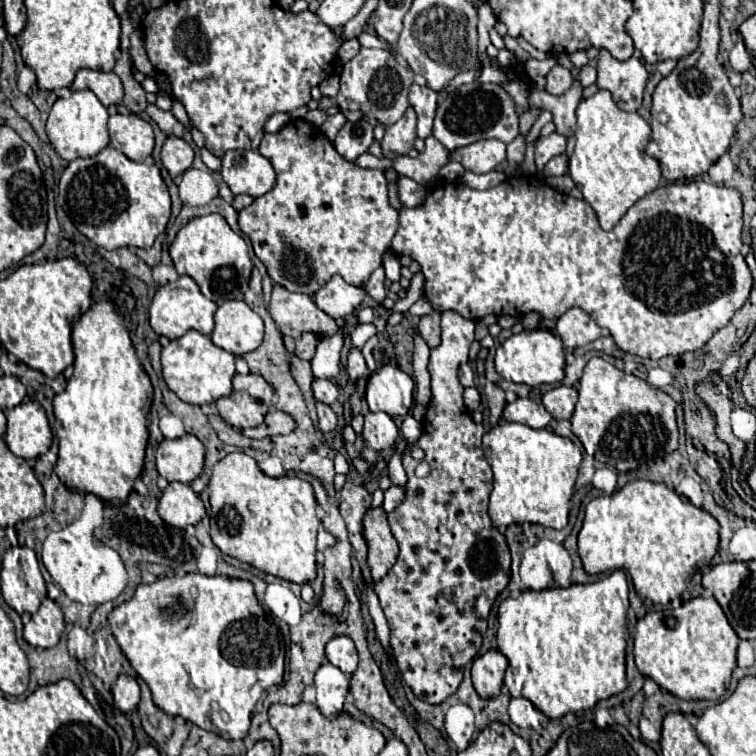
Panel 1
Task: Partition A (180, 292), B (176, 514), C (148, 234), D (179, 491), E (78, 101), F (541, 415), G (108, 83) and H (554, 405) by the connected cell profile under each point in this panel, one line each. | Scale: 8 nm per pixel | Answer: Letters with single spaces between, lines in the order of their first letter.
A
B D
C
E
F
G
H

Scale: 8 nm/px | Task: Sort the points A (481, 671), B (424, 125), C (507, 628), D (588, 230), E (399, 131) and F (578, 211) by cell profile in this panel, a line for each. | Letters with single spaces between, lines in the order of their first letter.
A
B
C
D F
E

